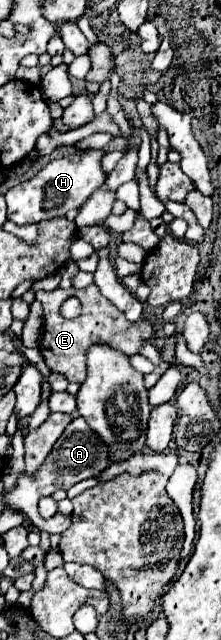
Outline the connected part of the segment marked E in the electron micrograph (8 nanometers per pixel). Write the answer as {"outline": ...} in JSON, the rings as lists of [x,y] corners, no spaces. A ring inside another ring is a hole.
{"outline":[[[94,285],[86,289],[71,287],[69,289],[57,288],[54,291],[40,291],[38,301],[44,307],[44,335],[40,341],[40,353],[46,359],[46,365],[50,371],[64,375],[70,383],[83,383],[86,379],[86,353],[90,345],[110,345],[126,355],[136,355],[140,345],[144,341],[150,341],[154,337],[154,331],[150,323],[138,321],[130,323],[124,319],[124,315],[100,293],[100,289]],[[76,295],[82,303],[82,315],[76,319],[64,319],[60,315],[60,305],[66,301],[66,297]]]}

